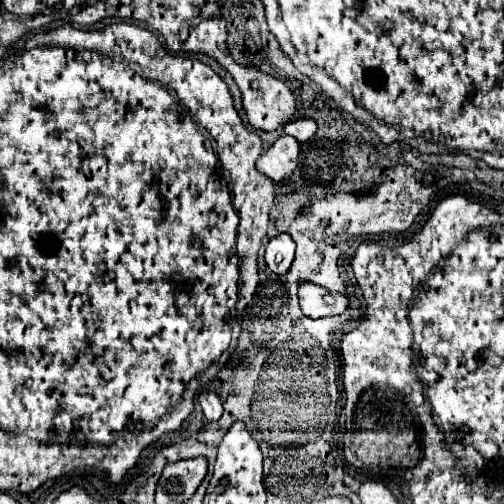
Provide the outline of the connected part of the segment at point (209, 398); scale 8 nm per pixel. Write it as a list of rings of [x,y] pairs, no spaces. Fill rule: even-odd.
[[[202,392],[198,396],[200,400],[200,406],[202,406],[202,412],[204,412],[204,418],[210,420],[210,422],[216,422],[220,416],[222,416],[222,404],[218,400],[218,396],[214,392]]]

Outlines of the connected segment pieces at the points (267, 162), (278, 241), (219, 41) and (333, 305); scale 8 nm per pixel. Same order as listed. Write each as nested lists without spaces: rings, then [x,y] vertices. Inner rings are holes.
[[[284,134],[258,158],[256,168],[274,182],[280,182],[292,176],[294,168],[298,166],[298,158],[300,158],[300,144],[296,142],[296,138]]]
[[[280,234],[280,236],[272,238],[264,252],[264,260],[266,260],[268,268],[274,274],[284,276],[294,260],[294,248],[296,248],[296,244],[290,238],[290,234]]]
[[[222,18],[214,20],[202,20],[198,26],[190,28],[188,36],[188,50],[196,46],[198,52],[208,54],[212,58],[218,56],[218,50],[226,48],[226,22]]]
[[[307,280],[300,281],[298,298],[304,315],[312,319],[318,319],[346,312],[349,305],[346,296],[328,292],[323,288]]]

